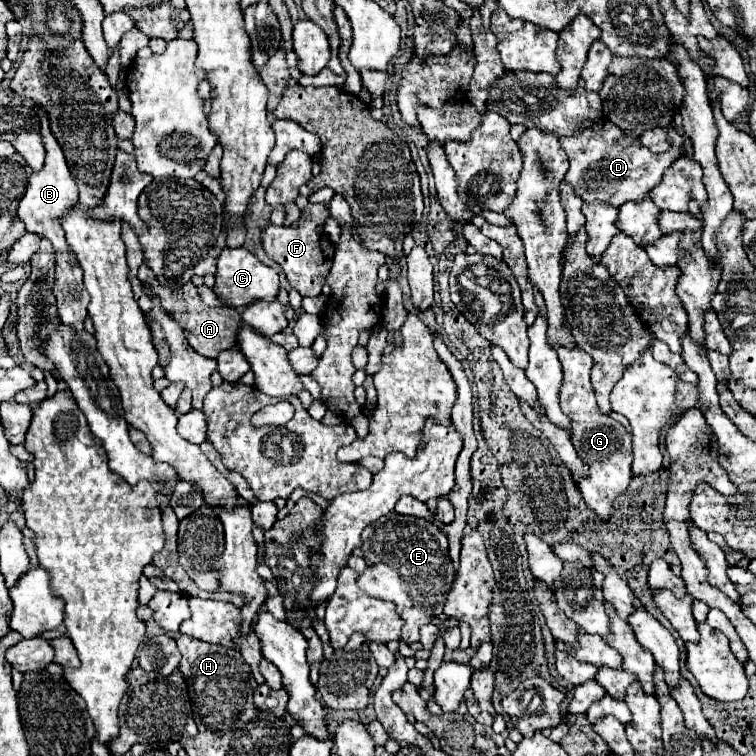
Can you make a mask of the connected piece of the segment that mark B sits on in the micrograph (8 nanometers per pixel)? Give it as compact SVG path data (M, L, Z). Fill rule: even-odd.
M39 110L40 134L43 134L43 142L45 142L45 150L47 150L47 158L45 158L45 166L39 172L33 172L29 178L29 186L25 196L19 202L17 214L19 218L25 222L27 230L33 230L35 234L39 234L41 238L47 238L53 246L55 254L63 254L69 252L69 246L65 242L65 232L61 228L59 216L71 212L77 202L79 202L79 192L77 192L77 184L71 178L69 166L65 162L65 156L61 152L61 146L57 144L57 140L53 138L51 130L49 130L49 119L45 116L43 110Z

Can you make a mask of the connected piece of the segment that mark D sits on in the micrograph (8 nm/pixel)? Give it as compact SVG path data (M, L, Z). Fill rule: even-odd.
M601 120L597 126L591 126L577 136L559 140L561 148L569 156L569 170L565 174L565 180L585 202L593 202L597 198L609 198L613 206L621 206L629 200L637 202L655 186L659 186L663 172L683 156L683 136L677 130L669 130L667 140L671 142L671 150L665 154L653 154L641 144L639 138L625 134L619 126L613 126L611 120Z

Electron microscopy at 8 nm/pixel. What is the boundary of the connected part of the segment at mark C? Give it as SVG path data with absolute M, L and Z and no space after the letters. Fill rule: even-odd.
M223 248L217 258L215 292L233 308L243 308L255 300L273 300L279 290L279 276L273 268L259 262L255 254L241 248Z

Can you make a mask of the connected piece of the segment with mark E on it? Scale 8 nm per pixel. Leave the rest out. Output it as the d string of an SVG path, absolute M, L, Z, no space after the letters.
M389 512L371 522L363 530L361 540L367 568L357 578L357 586L367 596L391 600L397 606L399 616L405 620L401 640L407 644L417 642L419 628L443 612L445 598L455 582L447 536L431 520Z

